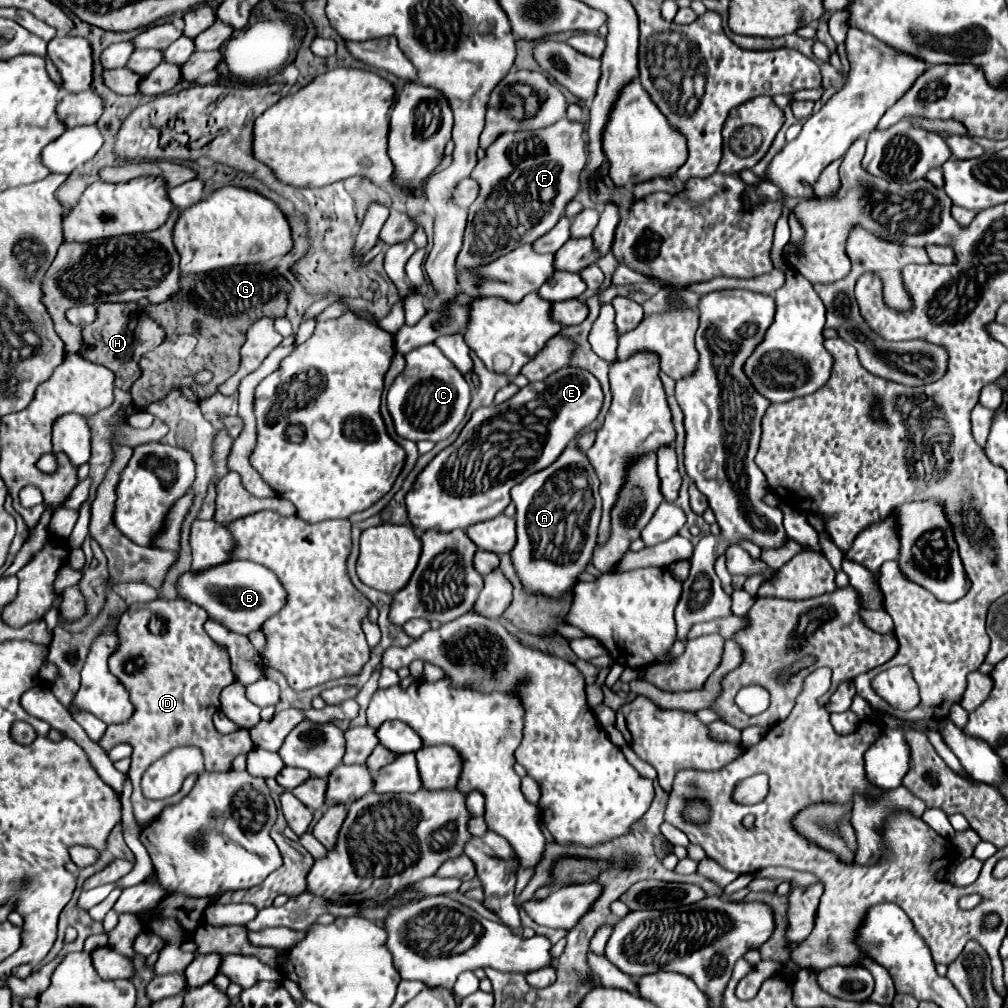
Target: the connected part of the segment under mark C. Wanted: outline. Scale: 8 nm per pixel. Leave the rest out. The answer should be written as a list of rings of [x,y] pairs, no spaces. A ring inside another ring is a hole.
[[[424,345],[406,355],[404,371],[394,379],[388,391],[388,411],[394,421],[394,429],[400,437],[410,441],[442,441],[464,419],[470,403],[470,385],[464,381],[456,365],[434,345]]]

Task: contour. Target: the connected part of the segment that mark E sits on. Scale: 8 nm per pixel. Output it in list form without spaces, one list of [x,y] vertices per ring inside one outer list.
[[[568,365],[552,373],[544,381],[528,383],[512,399],[502,405],[480,407],[472,413],[470,421],[460,431],[458,439],[442,449],[416,477],[412,489],[406,495],[406,511],[410,525],[416,531],[454,531],[468,529],[474,523],[500,515],[510,503],[510,489],[528,475],[554,463],[560,453],[576,439],[576,435],[588,427],[600,413],[604,401],[598,379],[576,365]]]

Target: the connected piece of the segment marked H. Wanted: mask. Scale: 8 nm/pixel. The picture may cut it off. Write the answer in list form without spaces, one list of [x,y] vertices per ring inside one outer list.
[[[102,303],[96,313],[96,321],[82,329],[82,349],[78,351],[80,357],[88,359],[88,345],[90,345],[90,361],[96,365],[104,365],[116,373],[114,385],[130,391],[132,383],[142,375],[138,361],[148,349],[154,349],[162,343],[164,331],[134,303]]]

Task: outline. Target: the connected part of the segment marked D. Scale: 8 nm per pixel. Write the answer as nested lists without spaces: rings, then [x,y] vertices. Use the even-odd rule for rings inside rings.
[[[154,599],[150,603],[130,605],[118,627],[120,647],[116,647],[116,651],[110,655],[108,667],[124,683],[132,703],[136,705],[136,711],[128,723],[108,725],[100,747],[104,751],[118,743],[128,743],[132,747],[132,807],[140,825],[158,817],[164,807],[178,803],[190,793],[194,785],[194,777],[188,777],[176,795],[162,801],[152,801],[142,795],[142,773],[150,767],[150,763],[166,755],[170,749],[184,745],[198,747],[204,755],[206,771],[228,771],[234,757],[254,749],[246,729],[222,735],[212,725],[212,715],[220,707],[218,695],[226,685],[234,683],[234,675],[228,663],[228,655],[224,655],[224,647],[216,647],[216,643],[208,639],[204,623],[206,611],[194,603],[184,599]]]

